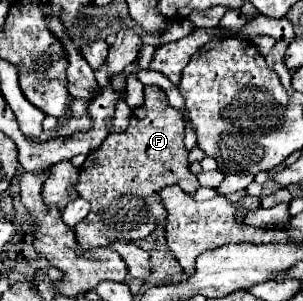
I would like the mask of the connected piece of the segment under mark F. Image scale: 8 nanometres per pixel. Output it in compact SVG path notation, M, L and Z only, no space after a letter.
M157 85L145 87L145 101L131 113L131 123L125 133L109 135L99 149L87 155L85 163L81 165L81 175L77 183L79 197L91 203L91 213L75 225L77 241L85 249L91 247L107 247L113 241L135 241L147 237L153 229L159 227L159 221L165 221L165 207L159 201L159 191L165 185L179 185L185 193L195 193L199 183L197 177L187 167L187 149L183 145L185 135L185 121L179 109L167 103L165 91Z

